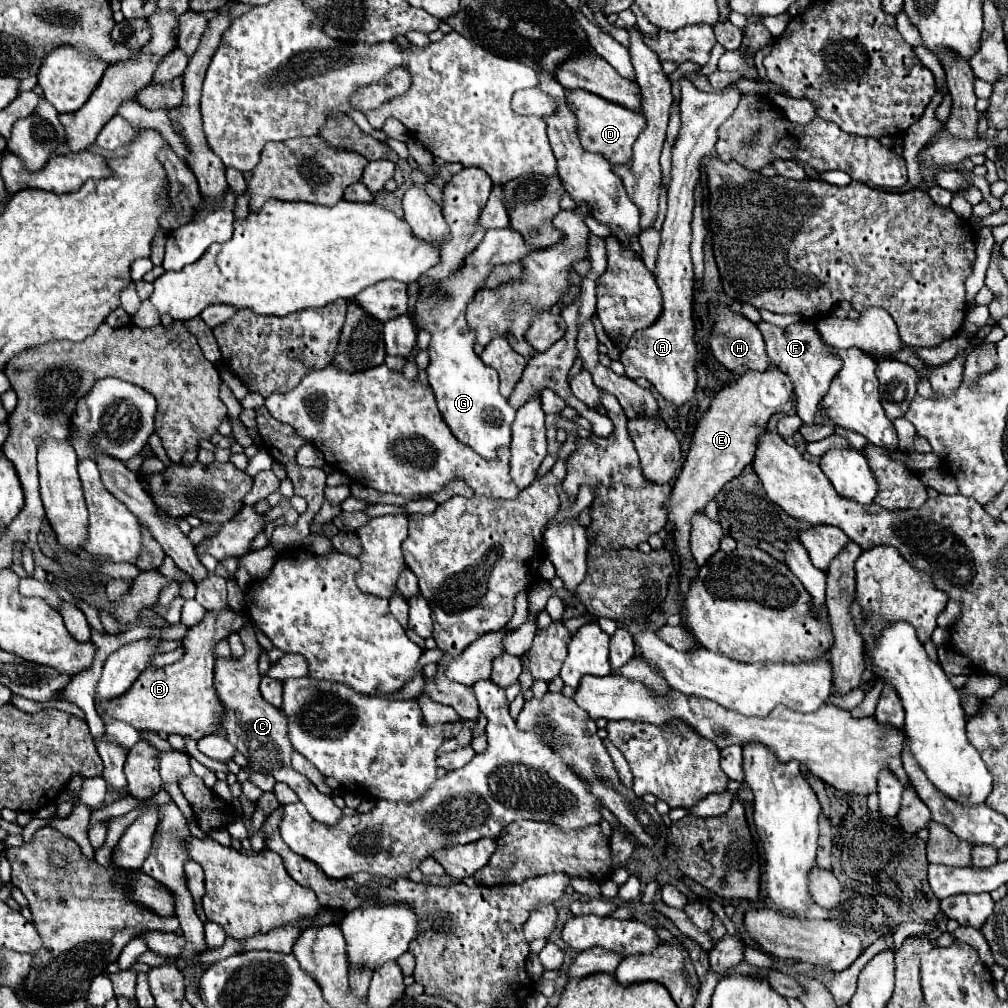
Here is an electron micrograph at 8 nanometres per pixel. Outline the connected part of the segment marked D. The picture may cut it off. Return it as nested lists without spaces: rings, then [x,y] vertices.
[[[582,89],[578,91],[566,91],[566,99],[570,103],[572,113],[576,115],[576,125],[578,125],[578,137],[580,143],[586,151],[590,153],[598,153],[602,157],[606,157],[612,165],[622,165],[630,159],[632,153],[632,145],[638,139],[640,131],[644,129],[646,121],[644,115],[624,109],[622,105],[610,103],[602,97],[596,97],[594,93],[586,93]]]

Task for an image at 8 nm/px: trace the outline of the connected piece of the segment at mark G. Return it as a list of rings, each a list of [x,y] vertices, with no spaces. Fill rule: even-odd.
[[[510,227],[486,231],[480,245],[464,259],[462,269],[458,269],[456,275],[450,275],[438,283],[430,281],[430,285],[420,289],[412,313],[418,329],[426,329],[432,335],[428,345],[430,365],[426,373],[430,389],[438,401],[438,411],[454,437],[460,443],[472,447],[484,459],[494,459],[498,447],[510,445],[510,425],[516,411],[498,391],[496,369],[484,365],[482,359],[474,353],[476,335],[466,323],[466,307],[474,299],[476,291],[484,287],[484,281],[496,265],[520,261],[522,255],[532,251],[536,249],[526,245],[522,235]]]

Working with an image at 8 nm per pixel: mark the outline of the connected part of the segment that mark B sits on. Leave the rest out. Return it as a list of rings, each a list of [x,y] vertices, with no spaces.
[[[210,611],[202,623],[190,627],[182,639],[184,657],[166,667],[148,667],[138,681],[120,697],[108,699],[100,705],[110,719],[124,721],[138,731],[178,733],[192,739],[200,739],[218,729],[218,717],[222,705],[214,693],[214,645],[238,631],[244,625],[244,617],[234,611]]]

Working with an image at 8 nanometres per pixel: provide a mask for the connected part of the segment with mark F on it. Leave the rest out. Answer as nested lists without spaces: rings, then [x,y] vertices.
[[[760,321],[758,329],[764,335],[770,363],[776,365],[782,373],[786,373],[790,377],[792,385],[794,385],[798,417],[804,423],[812,425],[814,415],[818,413],[818,405],[820,405],[822,397],[826,395],[826,391],[830,387],[830,381],[834,379],[834,375],[840,369],[838,357],[826,353],[822,337],[818,337],[816,327],[810,325],[810,323],[796,323],[796,325],[790,325],[790,327],[776,327],[776,325],[770,325],[766,321]]]

